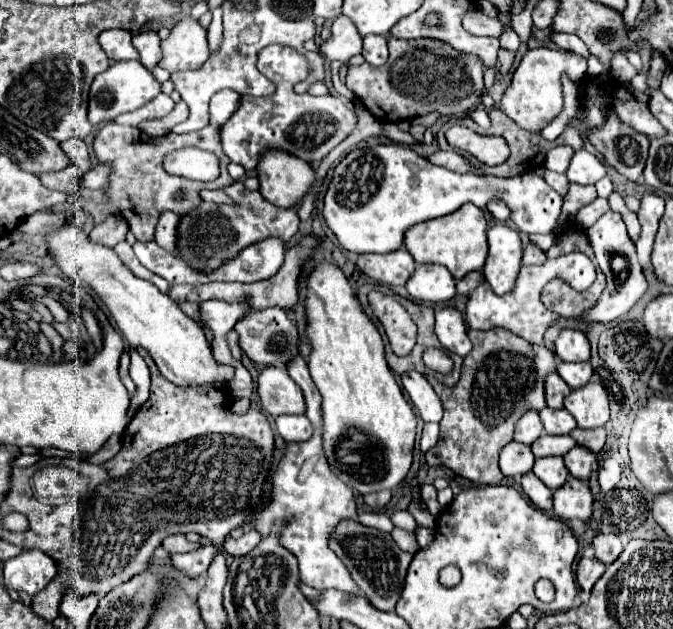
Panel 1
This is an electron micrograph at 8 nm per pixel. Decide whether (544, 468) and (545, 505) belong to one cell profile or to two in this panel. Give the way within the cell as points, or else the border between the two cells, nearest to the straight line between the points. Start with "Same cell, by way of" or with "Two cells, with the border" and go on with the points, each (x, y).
Two cells, with the border (532, 471), (549, 490), (554, 491)

